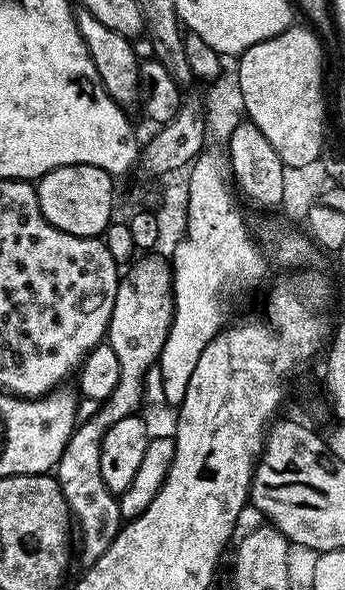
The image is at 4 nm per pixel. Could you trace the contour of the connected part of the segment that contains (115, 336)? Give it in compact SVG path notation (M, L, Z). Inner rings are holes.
M142 256L142 259L139 257L129 267L131 270L121 275L118 283L116 304L110 317L108 344L112 352L116 352L116 360L120 360L120 380L116 380L112 396L99 405L95 415L88 421L75 425L74 435L68 440L56 467L56 477L76 527L76 558L86 568L96 564L96 560L100 560L100 556L108 552L112 540L124 525L118 498L104 484L104 476L100 476L102 441L108 428L112 428L116 420L124 420L139 413L138 405L143 405L144 402L145 375L161 356L162 346L173 320L171 263L165 257L150 257L154 256Z

